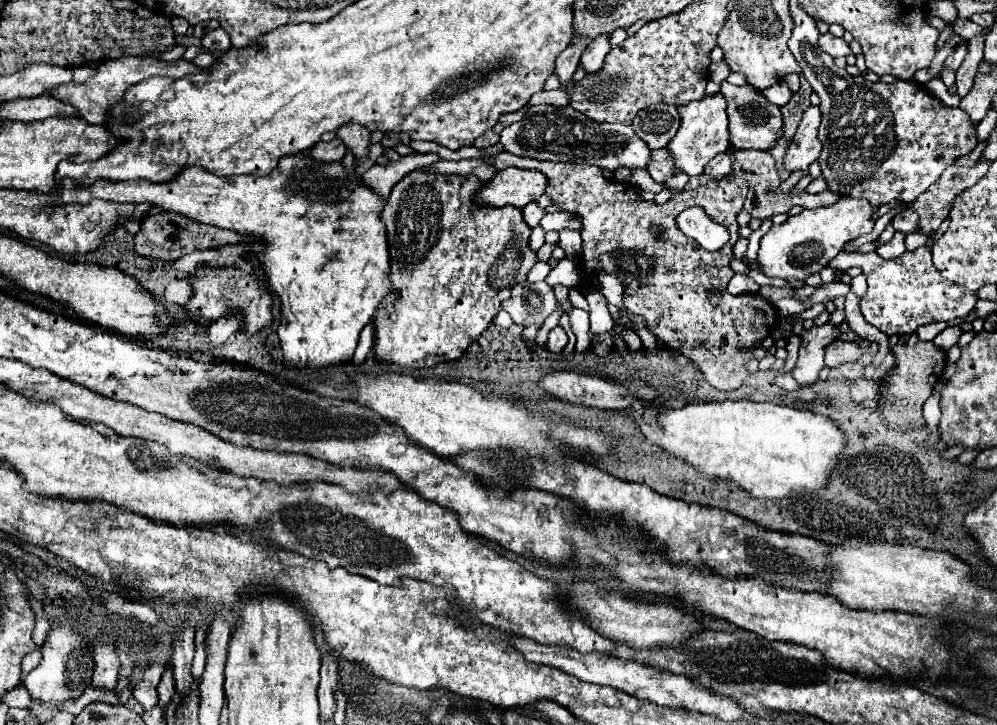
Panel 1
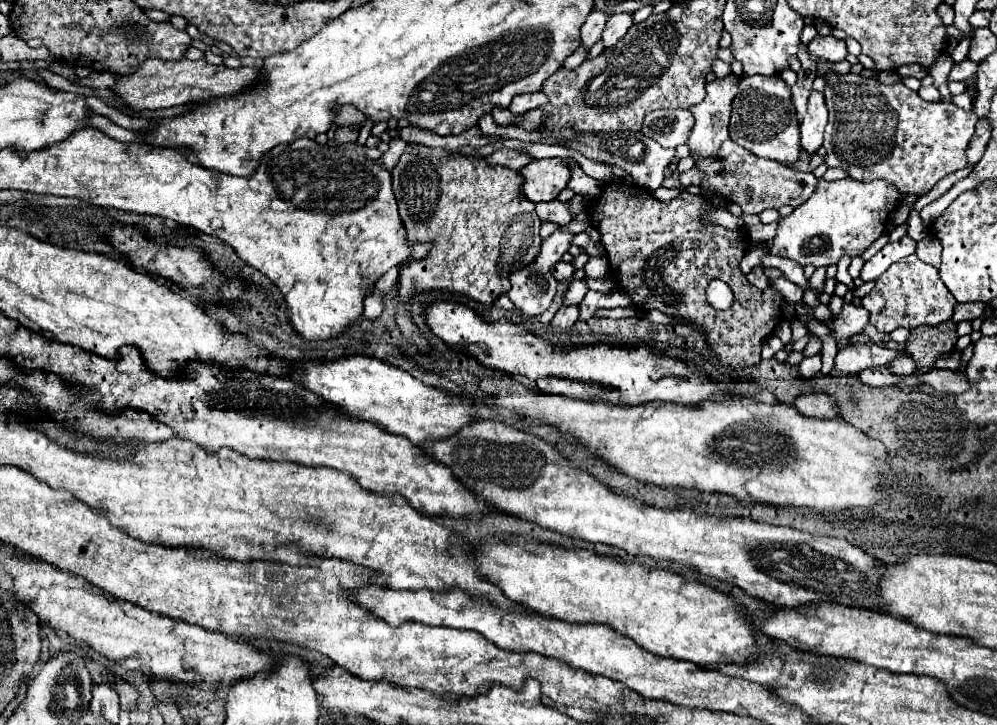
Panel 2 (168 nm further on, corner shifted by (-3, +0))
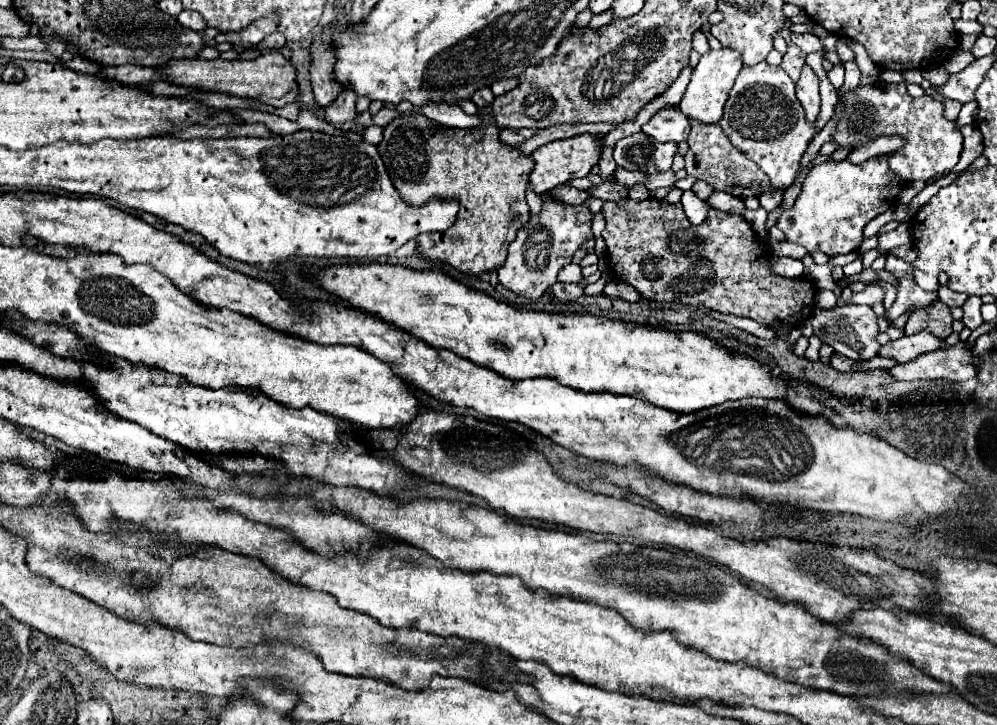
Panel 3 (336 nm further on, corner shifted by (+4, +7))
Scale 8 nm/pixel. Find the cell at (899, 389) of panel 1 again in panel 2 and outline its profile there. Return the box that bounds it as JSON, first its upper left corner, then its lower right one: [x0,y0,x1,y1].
[905,323,957,377]

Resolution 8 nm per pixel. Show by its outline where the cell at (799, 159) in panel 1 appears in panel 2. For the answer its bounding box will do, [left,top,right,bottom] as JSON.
[801,93,827,155]

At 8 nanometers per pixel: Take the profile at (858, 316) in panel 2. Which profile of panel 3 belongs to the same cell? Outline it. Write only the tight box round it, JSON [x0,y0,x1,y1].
[852,284,884,306]

